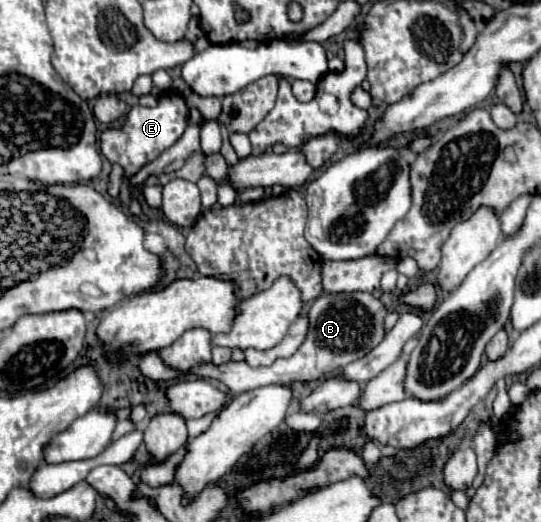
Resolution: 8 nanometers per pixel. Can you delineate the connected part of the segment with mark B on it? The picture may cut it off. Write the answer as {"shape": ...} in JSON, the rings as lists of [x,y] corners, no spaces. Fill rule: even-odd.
{"shape":[[[352,292],[352,294],[322,294],[318,296],[310,310],[306,312],[306,318],[310,322],[306,340],[298,348],[296,354],[290,358],[280,358],[272,366],[260,366],[250,368],[244,360],[242,362],[228,362],[216,368],[214,364],[200,364],[190,370],[190,374],[214,378],[222,382],[234,396],[262,388],[268,384],[294,384],[294,382],[310,382],[318,380],[322,376],[328,376],[350,362],[362,358],[368,354],[370,348],[378,346],[386,334],[384,330],[384,316],[386,306],[380,302],[376,294],[370,292]]]}

